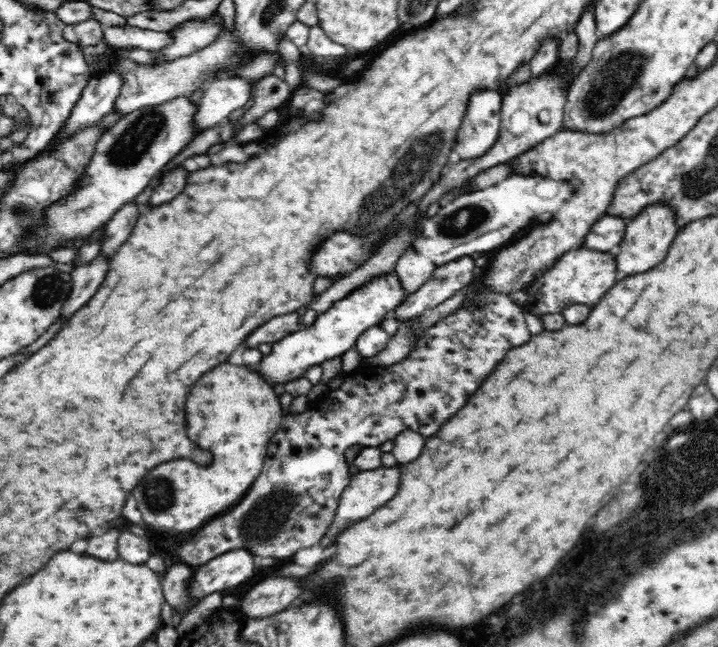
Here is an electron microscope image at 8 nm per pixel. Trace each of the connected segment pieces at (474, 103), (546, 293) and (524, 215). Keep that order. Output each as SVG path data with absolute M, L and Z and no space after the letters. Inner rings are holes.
M476 90L457 132L454 150L461 160L482 156L499 135L502 97L499 91Z
M574 249L562 254L552 268L542 273L526 289L524 310L538 317L550 313L560 313L570 304L598 304L598 300L616 284L616 259L614 252L602 252L586 249Z
M512 175L484 190L461 194L441 207L436 215L427 218L420 234L411 244L418 254L430 258L436 266L446 264L463 256L478 255L512 242L516 232L531 228L538 214L552 214L579 187L570 180L554 180L546 177L516 177Z

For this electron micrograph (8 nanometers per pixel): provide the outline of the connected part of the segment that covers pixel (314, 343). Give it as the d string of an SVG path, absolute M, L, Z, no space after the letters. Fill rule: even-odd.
M394 271L371 278L364 286L352 289L346 298L335 302L329 310L318 314L313 324L300 327L298 331L272 343L270 352L262 356L258 373L274 388L275 384L286 384L302 377L314 364L321 365L330 358L342 357L355 346L362 332L380 326L384 318L394 314L407 295Z

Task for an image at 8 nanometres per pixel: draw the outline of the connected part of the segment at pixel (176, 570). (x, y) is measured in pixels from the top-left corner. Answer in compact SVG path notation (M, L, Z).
M178 563L166 570L166 576L162 580L166 602L178 612L188 613L189 610L192 610L192 607L196 606L196 603L190 601L190 591L188 591L193 572L194 567L192 565Z

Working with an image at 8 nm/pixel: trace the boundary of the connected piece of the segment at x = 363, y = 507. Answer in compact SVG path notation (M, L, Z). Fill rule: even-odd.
M380 467L376 470L360 471L359 473L351 476L348 486L341 494L338 503L338 510L334 515L334 522L330 523L324 536L320 539L320 546L325 549L334 544L336 536L340 532L344 532L350 524L365 520L369 518L370 514L376 509L381 508L390 500L396 496L398 492L398 484L400 484L400 467Z

